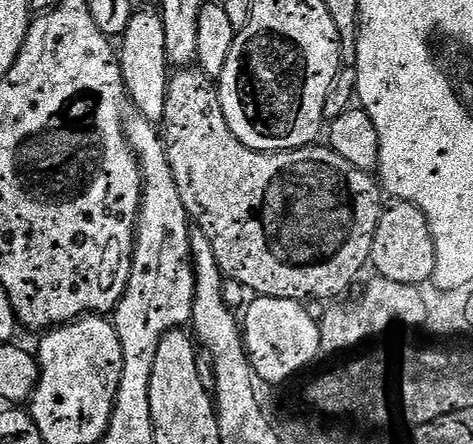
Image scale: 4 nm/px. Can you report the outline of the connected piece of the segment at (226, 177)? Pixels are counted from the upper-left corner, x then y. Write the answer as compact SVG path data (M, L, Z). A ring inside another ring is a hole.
M184 66L171 73L162 139L191 223L210 242L220 271L229 281L237 280L256 296L309 302L342 295L364 264L366 268L380 221L382 189L369 173L350 166L331 148L309 146L289 152L252 152L234 138L222 114L217 85L199 66Z

